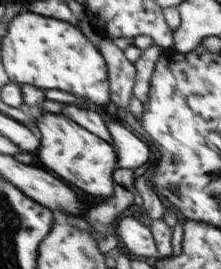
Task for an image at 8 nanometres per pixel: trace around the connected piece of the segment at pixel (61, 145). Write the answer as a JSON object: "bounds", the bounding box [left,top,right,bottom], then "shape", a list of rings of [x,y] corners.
{"bounds":[37,111,117,199],"shape":[[[46,111],[43,114],[45,116],[42,116],[37,122],[39,132],[43,136],[43,142],[41,142],[39,149],[39,156],[41,156],[39,160],[43,160],[43,164],[47,164],[59,176],[69,180],[70,184],[81,186],[83,188],[81,191],[88,196],[96,199],[97,196],[112,197],[115,190],[113,172],[117,170],[115,148],[67,116],[51,114]]]}

